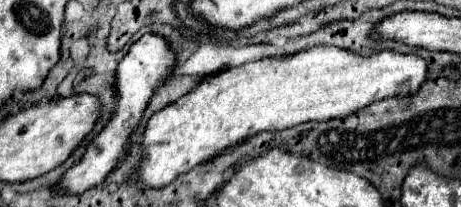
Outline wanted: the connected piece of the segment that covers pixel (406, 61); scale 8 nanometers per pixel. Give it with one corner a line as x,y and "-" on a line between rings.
313,46
283,60
265,58
227,68
149,120
143,134
145,154
137,184
141,188
167,186
179,174
257,132
343,118
377,100
419,90
425,76
427,66
415,54
383,50
371,56
359,56
335,46

